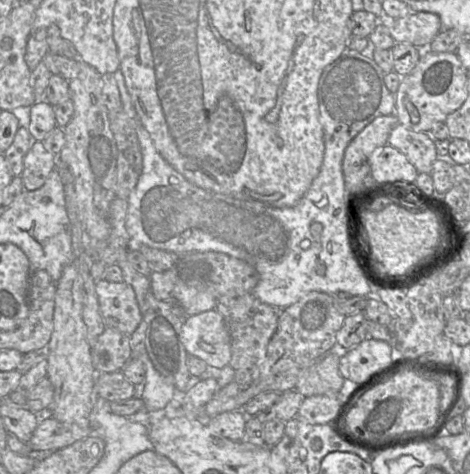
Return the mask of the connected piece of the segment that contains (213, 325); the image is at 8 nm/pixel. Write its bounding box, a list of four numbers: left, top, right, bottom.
[181,310,231,369]

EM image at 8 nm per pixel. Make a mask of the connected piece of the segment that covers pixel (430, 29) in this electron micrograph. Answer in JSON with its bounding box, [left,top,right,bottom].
[379,12,441,50]

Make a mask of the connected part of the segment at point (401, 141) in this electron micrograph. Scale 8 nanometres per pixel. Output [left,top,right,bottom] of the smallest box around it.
[388,123,438,174]

